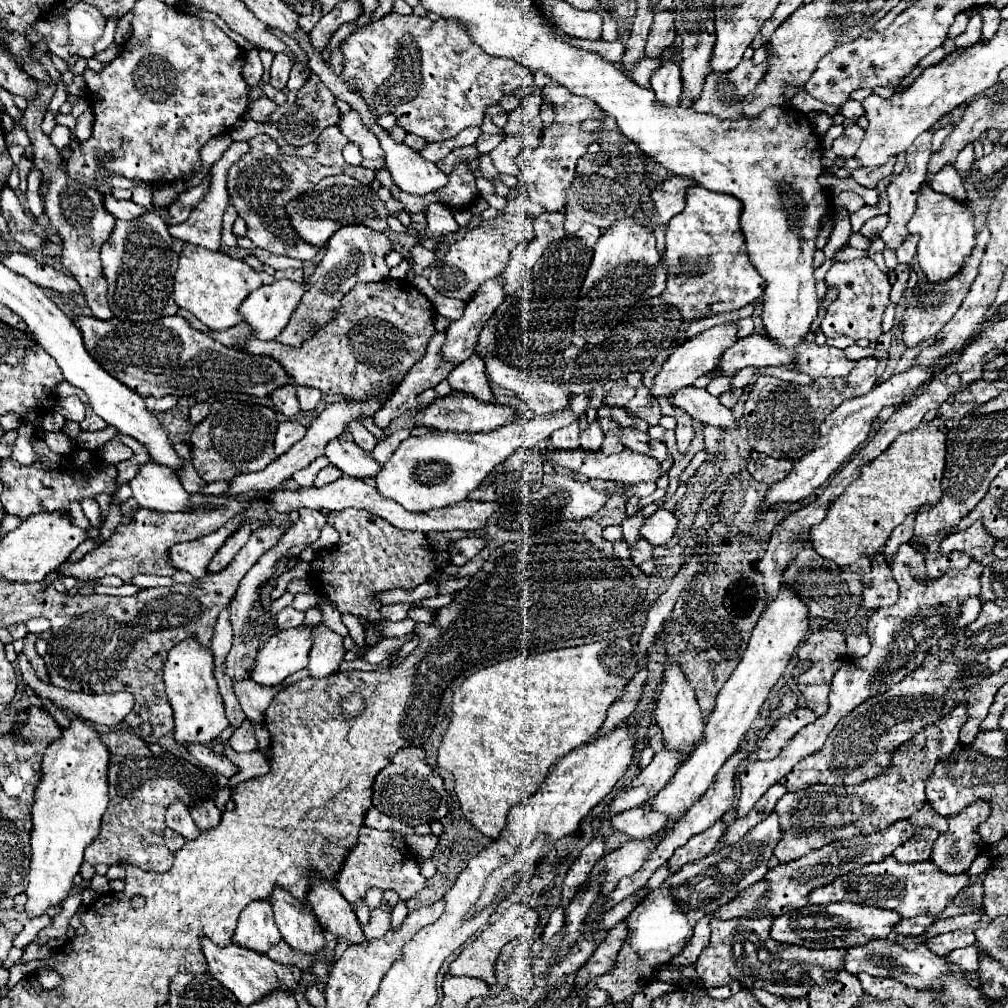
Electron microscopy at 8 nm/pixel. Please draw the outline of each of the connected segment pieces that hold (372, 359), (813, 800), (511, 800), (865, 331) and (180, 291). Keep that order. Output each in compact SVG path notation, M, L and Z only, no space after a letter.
M383 280L379 284L357 284L345 298L339 316L333 320L333 324L327 324L327 328L321 328L307 344L297 348L287 348L285 344L279 344L275 340L263 342L263 340L251 340L247 344L249 354L261 354L261 356L275 356L291 376L295 376L297 384L319 388L323 394L339 394L349 396L351 400L363 400L375 384L401 384L405 374L411 370L415 362L419 362L425 356L425 348L429 344L429 338L437 332L433 326L433 304L407 280Z
M959 704L939 724L927 726L907 744L899 746L899 752L895 752L891 768L875 780L839 788L815 784L811 788L805 788L803 792L787 792L775 806L775 810L779 812L779 822L783 824L783 840L779 840L775 848L777 860L779 862L797 860L799 856L819 850L835 840L845 840L859 834L871 834L899 820L911 818L911 814L923 808L923 804L927 802L925 782L933 774L935 764L947 758L959 744L959 730L965 724L965 720L967 712Z
M615 638L613 642L605 642L603 640L603 642L583 644L583 646L565 648L565 650L549 650L549 652L535 654L535 656L515 656L511 660L499 662L495 666L489 666L489 668L483 668L483 670L471 674L459 688L455 688L455 692L453 692L453 716L451 716L451 724L449 724L445 736L443 736L441 748L437 752L437 764L441 768L451 770L451 774L455 776L455 794L457 794L457 798L461 802L461 812L467 816L467 820L477 830L483 830L485 834L491 832L491 838L495 840L501 834L501 830L505 828L507 812L515 804L519 804L523 798L535 794L535 790L539 788L539 784L545 780L545 774L549 772L553 760L559 760L559 756L563 756L563 754L579 748L581 744L585 744L587 740L591 740L599 732L599 728L603 726L607 708L615 702L615 698L619 696L619 692L623 692L623 688L635 676L635 672L637 672L637 660L635 660L631 642L627 638Z
M859 258L851 262L835 262L827 272L827 284L835 286L839 290L839 296L827 308L827 316L821 322L823 334L827 338L849 336L853 340L859 338L877 340L883 334L881 322L883 322L883 312L889 304L891 284L887 280L887 274L881 272L871 258Z
M185 246L179 254L179 266L175 272L175 302L189 310L201 324L211 330L227 330L241 324L239 304L261 286L259 274L243 260L231 258L221 250L209 250L203 246Z

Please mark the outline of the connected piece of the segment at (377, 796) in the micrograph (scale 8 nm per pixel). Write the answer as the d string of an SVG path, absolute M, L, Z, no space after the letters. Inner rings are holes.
M403 748L399 750L393 760L389 762L387 768L383 768L373 786L373 806L389 816L395 816L411 826L423 824L423 822L433 822L447 816L449 808L449 794L443 786L443 778L439 772L427 764L427 754L423 748Z

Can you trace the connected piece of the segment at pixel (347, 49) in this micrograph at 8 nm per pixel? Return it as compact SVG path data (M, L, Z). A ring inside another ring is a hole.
M393 12L373 24L357 28L343 40L341 50L345 54L341 78L367 102L369 110L377 116L395 114L397 126L427 142L451 140L467 126L481 126L487 106L497 104L501 96L513 94L523 84L533 82L533 74L523 64L483 52L483 48L471 40L467 28L457 20L439 18L431 22L427 16L401 16Z

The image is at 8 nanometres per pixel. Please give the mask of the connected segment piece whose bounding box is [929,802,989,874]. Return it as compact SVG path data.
M975 802L959 816L949 818L949 830L933 842L931 862L945 874L963 874L983 848L983 840L977 832L979 824L987 818L989 804Z

